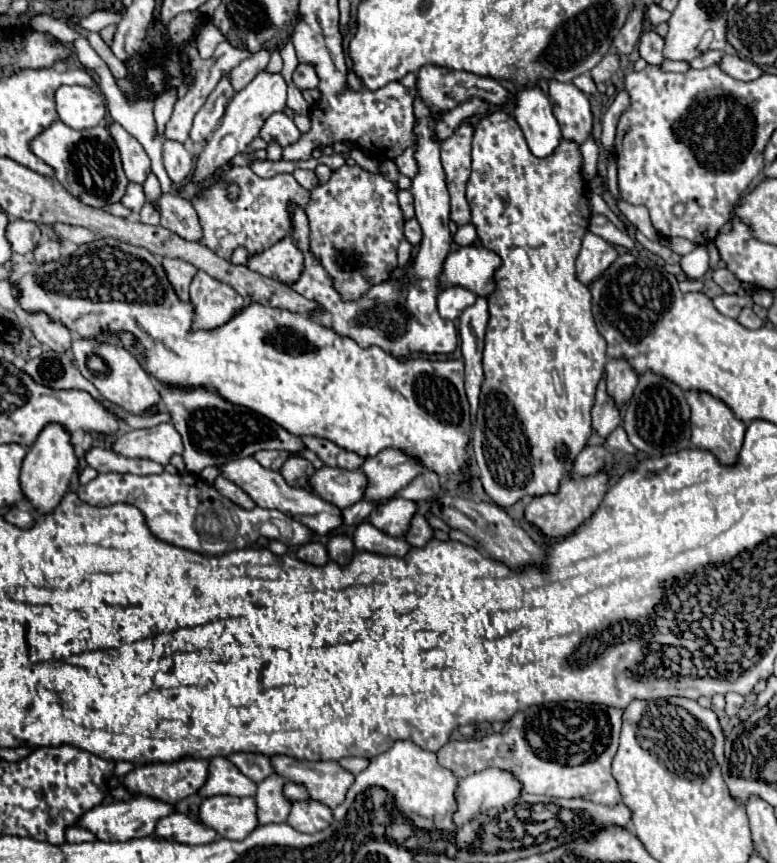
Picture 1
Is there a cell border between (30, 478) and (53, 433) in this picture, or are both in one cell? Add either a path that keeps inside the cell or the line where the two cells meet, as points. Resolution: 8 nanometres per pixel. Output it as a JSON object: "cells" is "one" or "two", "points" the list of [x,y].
{"cells":"one","points":[[40,462],[44,440]]}

